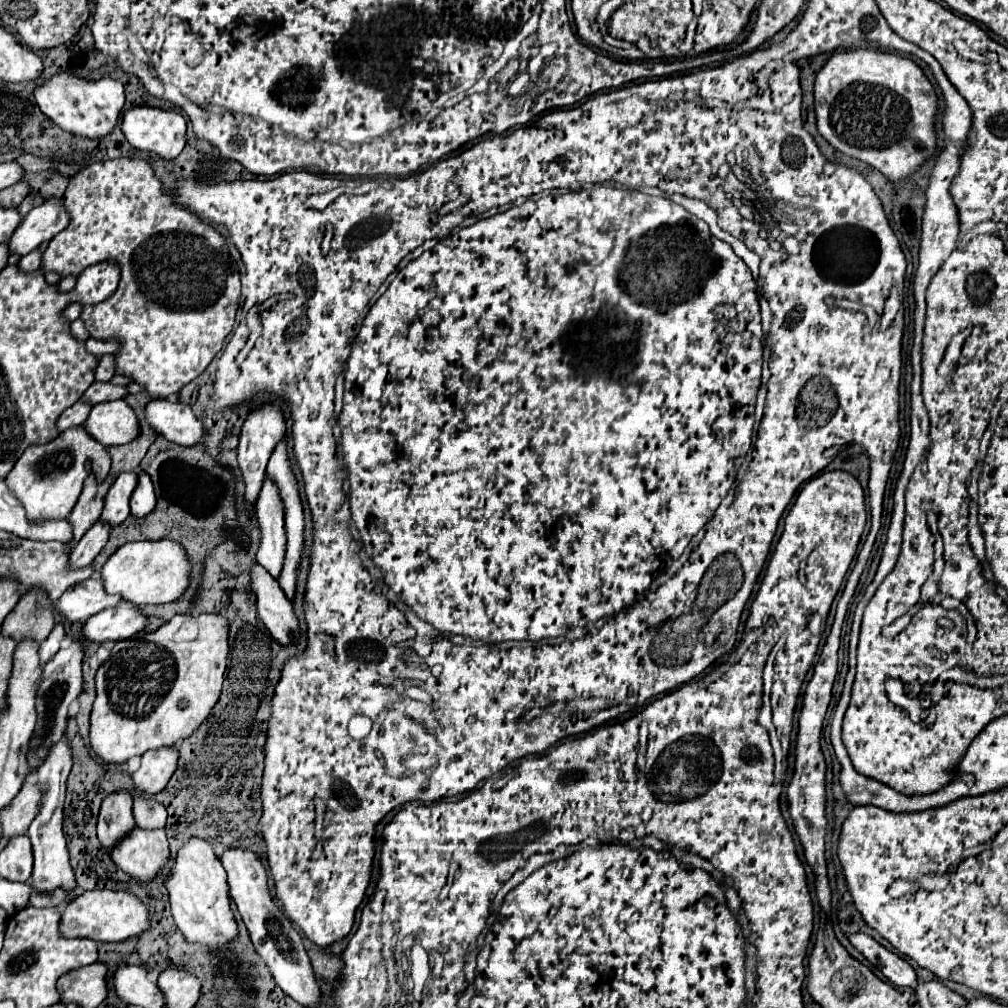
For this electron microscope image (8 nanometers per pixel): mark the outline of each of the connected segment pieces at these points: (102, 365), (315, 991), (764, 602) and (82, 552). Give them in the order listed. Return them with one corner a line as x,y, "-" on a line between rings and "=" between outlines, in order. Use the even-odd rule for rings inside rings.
104,354
94,370
94,378
96,382
108,382
114,376
114,356
=
226,850
222,854
222,866
228,872
228,884
230,884
230,898
236,902
238,912
242,914
242,920
246,922
246,928
250,932
252,944
256,952
262,956
266,966
270,968
276,984
292,996
296,1002
304,1006
314,1006
320,998
320,988
316,984
308,954
302,946
302,938
290,918
282,914
280,906
272,902
268,892
268,876
264,866
260,864
260,858
250,850
=
832,470
808,480
786,516
784,532
776,544
760,590
752,602
746,622
746,634
756,630
758,626
764,626
768,618
776,618
776,626
782,626
780,636
786,636
784,648
780,648
780,652
776,654
776,676
772,688
774,724
778,724
778,736
784,746
790,746
792,718
798,704
800,688
820,644
820,638
810,632
808,622
812,614
820,614
824,618
828,616
830,606
856,556
864,526
864,490
850,472
-
802,558
806,558
806,584
802,584
798,578
=
96,522
82,540
72,548
68,556
68,564
74,570
80,570
84,566
90,566
92,560
98,556
98,552
104,548
106,540
110,536
110,526
102,526
102,522

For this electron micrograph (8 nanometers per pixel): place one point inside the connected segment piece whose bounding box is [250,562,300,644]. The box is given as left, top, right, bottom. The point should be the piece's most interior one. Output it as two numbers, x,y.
275,610

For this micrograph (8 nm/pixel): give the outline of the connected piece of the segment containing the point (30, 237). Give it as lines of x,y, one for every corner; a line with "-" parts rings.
46,200
44,204
30,210
30,214
14,230
8,248
10,254
26,256
36,250
42,242
54,238
68,224
68,214
62,200

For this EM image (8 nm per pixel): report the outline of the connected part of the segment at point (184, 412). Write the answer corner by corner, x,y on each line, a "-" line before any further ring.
150,400
144,406
144,416
156,434
182,446
198,444
206,432
204,424
194,416
192,408
182,402

